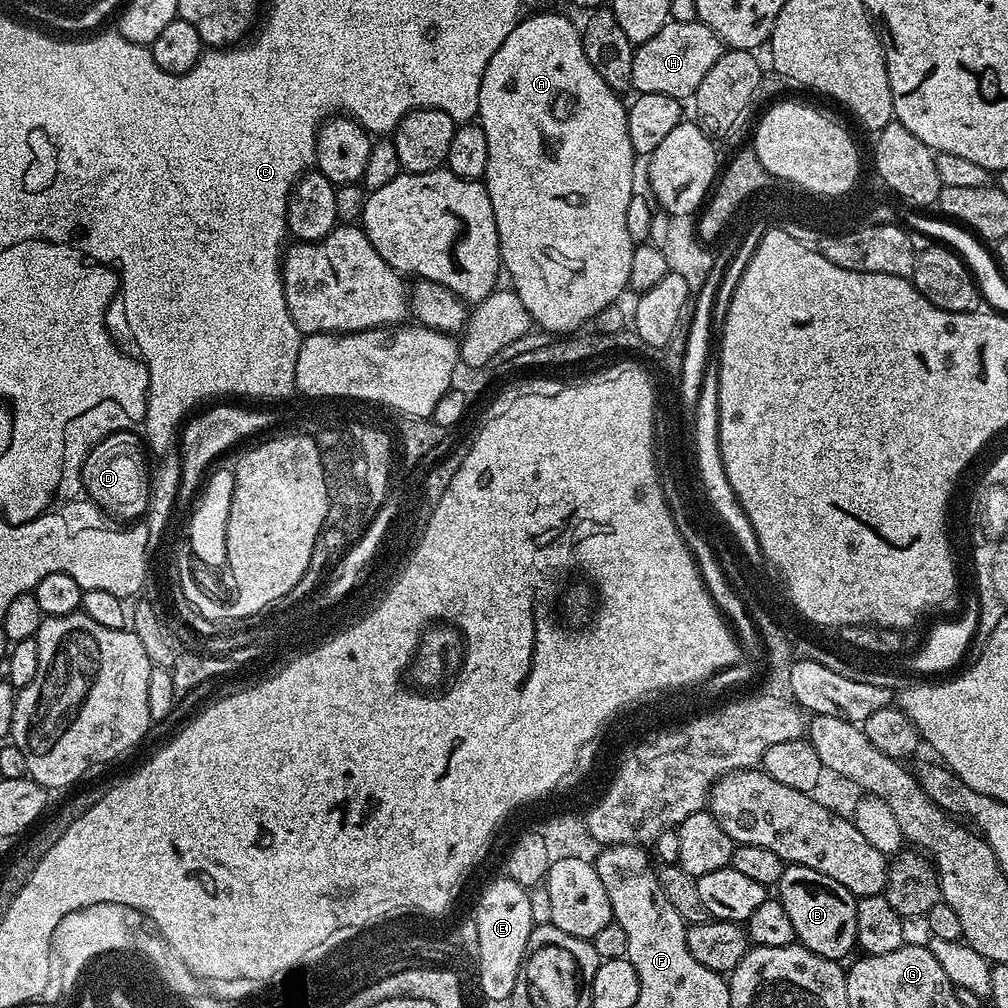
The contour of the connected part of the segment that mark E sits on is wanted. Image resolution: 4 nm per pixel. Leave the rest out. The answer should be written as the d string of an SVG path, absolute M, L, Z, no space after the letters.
M501 878L485 886L484 893L481 894L480 901L476 904L474 919L478 926L479 945L475 959L480 963L480 992L488 1000L507 1001L514 990L514 982L518 982L518 974L526 956L526 942L534 927L528 894L529 889L518 886L518 882Z

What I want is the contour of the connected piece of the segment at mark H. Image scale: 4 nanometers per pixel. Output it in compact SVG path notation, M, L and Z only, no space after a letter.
M669 19L668 23L646 42L642 42L632 54L632 88L637 93L666 94L681 102L695 97L702 78L706 78L710 66L726 50L726 45L700 20Z

